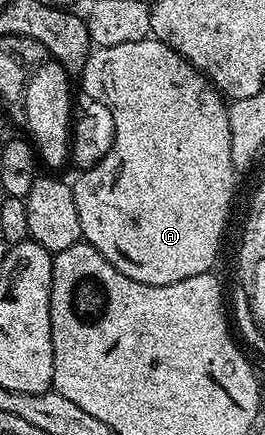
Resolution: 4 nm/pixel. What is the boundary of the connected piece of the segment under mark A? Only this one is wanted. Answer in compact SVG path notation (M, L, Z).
M152 37L143 41L127 41L127 45L97 47L89 52L89 60L79 77L81 87L93 101L109 107L114 117L113 147L98 164L82 170L77 180L72 180L75 209L79 209L79 225L84 242L92 245L119 273L147 285L171 285L175 281L187 281L187 277L208 275L214 270L213 262L221 251L221 238L225 235L225 222L229 219L229 206L233 203L233 178L231 165L231 129L229 108L220 91L205 78L198 68L191 66L175 49Z

